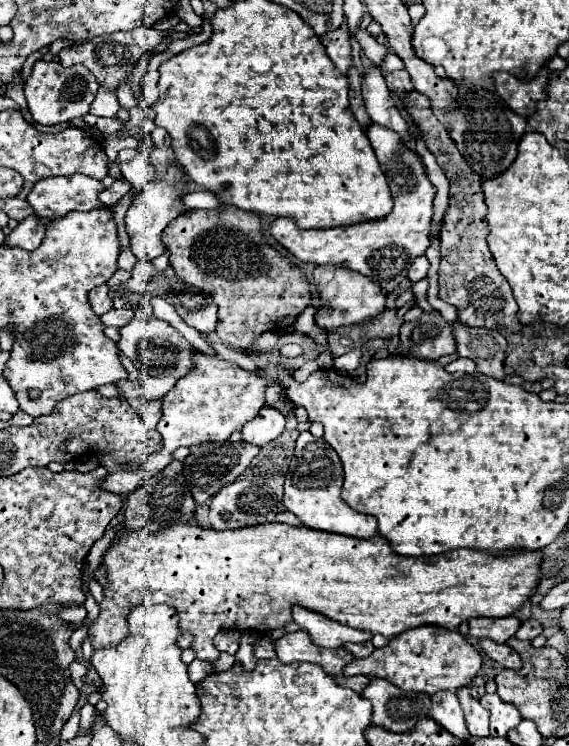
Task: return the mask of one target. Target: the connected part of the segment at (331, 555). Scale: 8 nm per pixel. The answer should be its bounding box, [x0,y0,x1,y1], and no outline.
[88,515,542,663]

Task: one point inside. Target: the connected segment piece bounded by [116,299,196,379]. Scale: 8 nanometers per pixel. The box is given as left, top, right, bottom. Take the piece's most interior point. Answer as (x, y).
(153, 345)

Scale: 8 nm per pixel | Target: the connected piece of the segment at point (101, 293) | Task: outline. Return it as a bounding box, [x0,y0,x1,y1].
[88,285,112,315]

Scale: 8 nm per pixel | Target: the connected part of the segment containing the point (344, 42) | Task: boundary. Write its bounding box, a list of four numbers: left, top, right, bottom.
[320,29,352,73]

